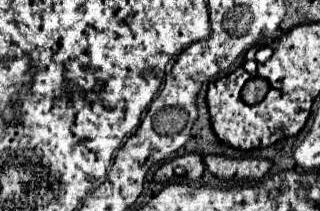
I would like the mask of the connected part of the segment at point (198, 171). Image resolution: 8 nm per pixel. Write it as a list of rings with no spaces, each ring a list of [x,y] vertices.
[[[188,153],[180,159],[176,159],[176,163],[180,167],[180,171],[176,171],[176,175],[188,179],[188,181],[196,181],[202,177],[204,173],[204,163],[202,163],[202,157],[196,155],[196,153]]]

